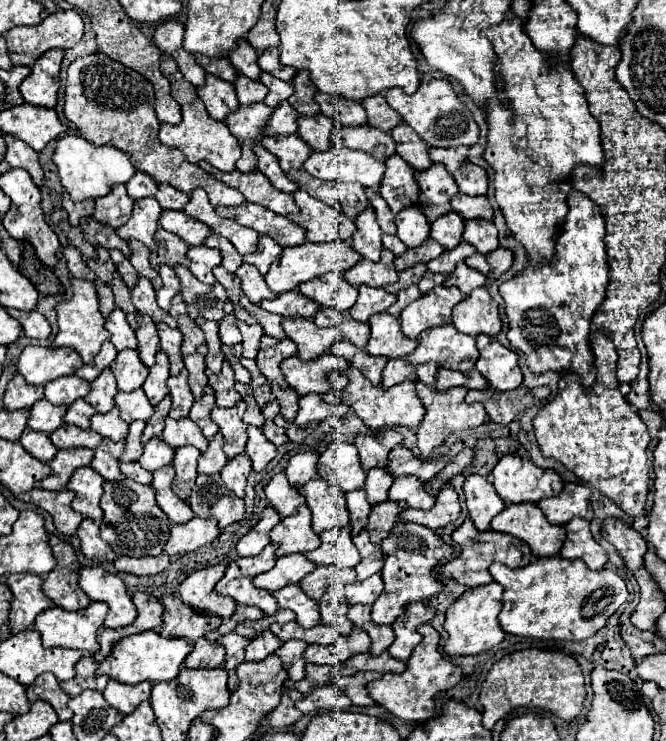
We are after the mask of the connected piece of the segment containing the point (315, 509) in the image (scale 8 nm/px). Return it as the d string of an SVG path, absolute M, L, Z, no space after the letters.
M314 478L304 484L300 492L306 498L308 508L312 510L312 528L316 534L348 524L344 492L340 488L334 488L334 484L326 484L326 480L322 478Z

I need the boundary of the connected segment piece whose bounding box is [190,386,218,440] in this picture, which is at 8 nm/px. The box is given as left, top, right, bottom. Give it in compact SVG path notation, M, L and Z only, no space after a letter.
M206 386L202 398L196 400L192 410L190 410L190 418L200 426L206 440L212 440L214 434L218 432L218 424L214 424L210 418L210 410L214 408L214 404L216 404L214 402L214 390L210 386Z

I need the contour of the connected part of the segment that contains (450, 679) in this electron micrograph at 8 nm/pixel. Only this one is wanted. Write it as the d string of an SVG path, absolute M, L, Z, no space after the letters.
M422 624L418 628L418 632L422 636L422 642L414 648L412 656L408 658L406 670L402 674L384 674L380 680L374 680L368 684L368 692L374 698L374 702L384 706L394 716L398 716L406 722L424 722L424 720L432 718L436 692L450 690L462 678L462 670L456 664L452 664L450 660L446 660L442 656L442 652L438 650L440 634L430 624Z

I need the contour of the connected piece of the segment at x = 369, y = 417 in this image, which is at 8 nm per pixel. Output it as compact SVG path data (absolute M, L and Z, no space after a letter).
M348 368L344 372L344 376L348 378L348 384L342 390L336 390L338 396L356 412L358 418L362 418L372 430L388 430L388 428L416 428L422 418L424 418L424 406L420 402L420 398L416 396L414 390L414 382L412 380L404 380L402 384L396 384L388 390L370 384L370 380L366 380L362 376L362 372L358 372L356 368Z

